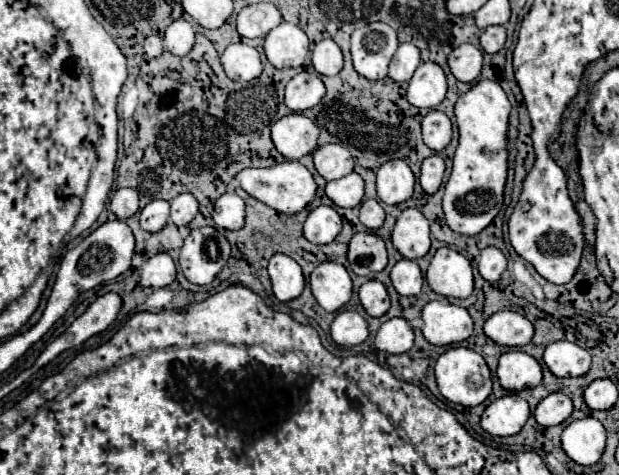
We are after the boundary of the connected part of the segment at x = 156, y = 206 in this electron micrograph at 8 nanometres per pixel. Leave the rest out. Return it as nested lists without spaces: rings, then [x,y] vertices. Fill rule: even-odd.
[[[154,199],[140,211],[140,227],[144,231],[156,233],[168,223],[168,217],[170,217],[170,205],[162,199]]]

